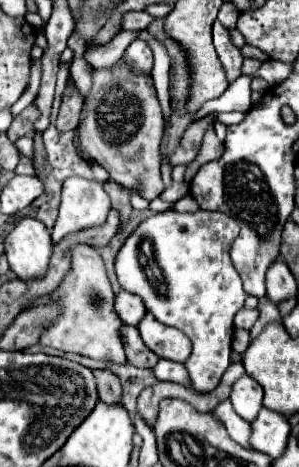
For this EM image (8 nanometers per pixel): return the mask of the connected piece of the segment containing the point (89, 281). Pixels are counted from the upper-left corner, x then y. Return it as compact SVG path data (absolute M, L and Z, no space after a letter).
M77 245L73 249L73 267L67 275L67 279L63 279L61 287L55 289L55 293L51 293L51 297L47 299L39 299L33 305L41 305L47 301L59 301L59 305L63 307L61 317L57 319L57 323L53 327L47 327L47 331L43 331L39 343L41 345L49 345L61 351L71 351L71 353L81 353L93 359L111 359L115 363L125 363L125 349L123 349L123 341L121 341L121 325L123 321L119 319L119 315L115 313L113 301L115 301L115 293L111 289L107 271L105 271L105 263L101 259L101 255L87 245Z

